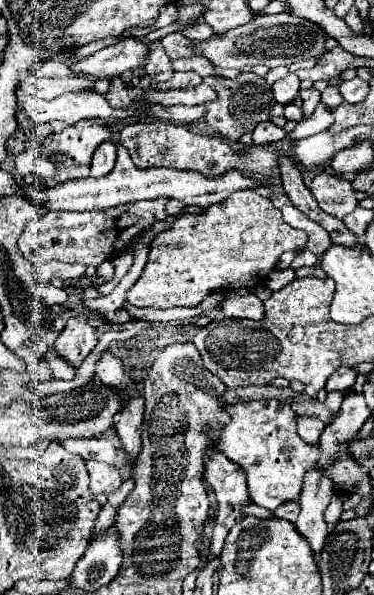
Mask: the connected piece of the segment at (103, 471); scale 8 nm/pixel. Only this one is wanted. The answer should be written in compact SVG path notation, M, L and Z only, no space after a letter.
M94 460L86 462L86 468L90 474L90 490L96 496L96 500L100 504L104 504L108 494L114 492L116 488L120 488L120 484L122 484L120 472L116 466L110 466L106 462L94 462Z

